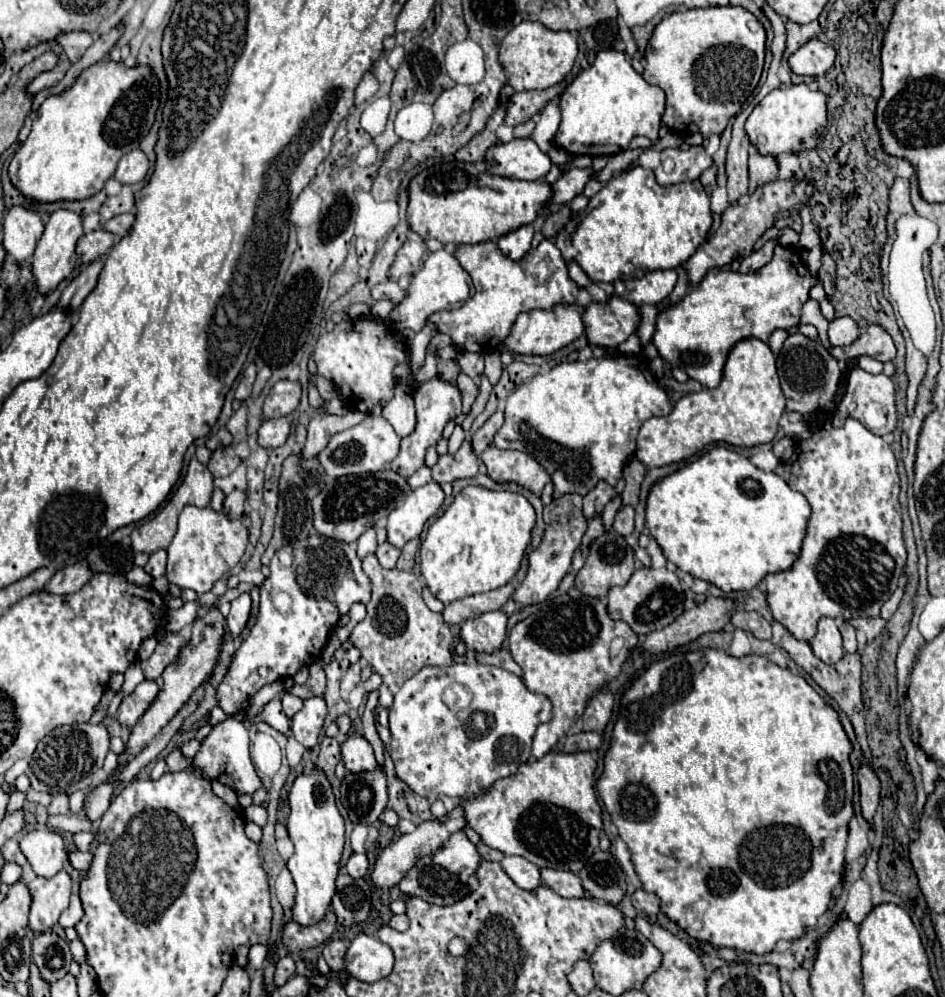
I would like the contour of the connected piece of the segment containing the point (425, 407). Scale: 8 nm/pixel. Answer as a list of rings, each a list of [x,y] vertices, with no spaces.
[[[433,377],[425,383],[421,383],[417,389],[413,389],[413,399],[415,399],[415,411],[417,411],[415,431],[401,439],[401,451],[389,465],[395,473],[399,473],[405,479],[409,475],[413,475],[423,465],[423,457],[425,457],[427,447],[437,445],[437,441],[441,439],[445,423],[461,413],[461,393],[459,393],[459,389],[455,385],[451,385],[449,381],[443,381],[439,377]]]

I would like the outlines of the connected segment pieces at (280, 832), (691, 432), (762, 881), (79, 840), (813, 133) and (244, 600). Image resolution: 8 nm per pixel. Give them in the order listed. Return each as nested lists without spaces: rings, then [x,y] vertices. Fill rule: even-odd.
[[[277,827],[275,837],[277,837],[277,849],[279,849],[279,853],[283,855],[283,859],[289,859],[293,849],[291,849],[291,841],[289,841],[289,835],[287,835],[285,827]]]
[[[747,337],[731,347],[719,387],[687,393],[669,415],[651,417],[641,425],[635,455],[647,467],[661,467],[687,459],[715,441],[739,447],[771,443],[783,411],[785,395],[777,377],[775,355],[761,339]]]
[[[701,649],[701,651],[687,651],[687,653],[673,653],[667,655],[659,661],[653,661],[649,665],[649,669],[631,683],[631,687],[623,693],[621,697],[621,705],[619,705],[619,713],[615,719],[615,727],[613,727],[613,735],[611,735],[611,745],[605,753],[605,761],[603,761],[603,773],[597,779],[597,793],[601,797],[601,801],[605,803],[607,813],[611,815],[611,821],[617,827],[619,837],[625,841],[625,845],[631,851],[631,859],[635,865],[635,871],[643,883],[643,889],[647,893],[653,893],[659,897],[661,901],[661,911],[675,921],[683,931],[687,931],[691,937],[699,939],[699,941],[707,941],[713,947],[731,947],[731,949],[739,949],[745,953],[755,953],[755,955],[763,955],[763,953],[771,953],[777,945],[777,941],[785,939],[785,941],[793,941],[797,937],[803,935],[803,929],[815,927],[817,919],[827,911],[829,903],[831,903],[831,891],[833,887],[839,883],[841,879],[841,867],[845,863],[845,845],[847,845],[847,823],[853,817],[853,767],[849,761],[849,753],[851,753],[851,741],[847,739],[843,725],[839,723],[839,717],[835,715],[835,711],[831,707],[825,705],[825,701],[817,695],[817,691],[801,677],[801,675],[793,675],[789,669],[781,669],[779,665],[771,663],[767,657],[761,655],[745,655],[745,657],[733,657],[727,655],[725,651],[717,651],[717,649]]]
[[[89,831],[75,833],[75,835],[73,835],[73,841],[75,841],[75,847],[77,847],[79,851],[89,851],[89,845],[91,845],[91,841],[93,841],[93,833],[89,833]]]
[[[805,83],[799,85],[781,85],[773,89],[763,101],[753,109],[745,121],[745,131],[751,143],[763,153],[777,157],[779,153],[791,151],[799,153],[801,149],[813,149],[813,141],[825,133],[827,125],[827,103],[821,91],[813,91]]]
[[[249,593],[239,595],[237,599],[231,601],[231,611],[227,615],[227,627],[233,635],[239,635],[241,629],[245,627],[247,619],[249,619],[249,611],[251,611],[251,597]]]

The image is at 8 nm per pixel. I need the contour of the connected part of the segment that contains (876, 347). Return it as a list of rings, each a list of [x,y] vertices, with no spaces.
[[[869,325],[855,343],[851,343],[847,347],[829,347],[829,351],[833,353],[833,357],[843,359],[843,361],[849,361],[849,359],[855,359],[861,355],[871,355],[871,357],[879,359],[881,363],[895,359],[893,339],[881,325]]]

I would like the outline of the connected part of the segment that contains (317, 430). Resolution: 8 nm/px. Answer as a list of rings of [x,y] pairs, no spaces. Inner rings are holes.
[[[315,409],[307,425],[307,443],[301,455],[307,459],[317,457],[317,453],[325,447],[325,441],[329,441],[333,433],[359,425],[363,419],[365,419],[365,413],[361,411],[349,411],[345,415],[331,415],[325,409]]]

